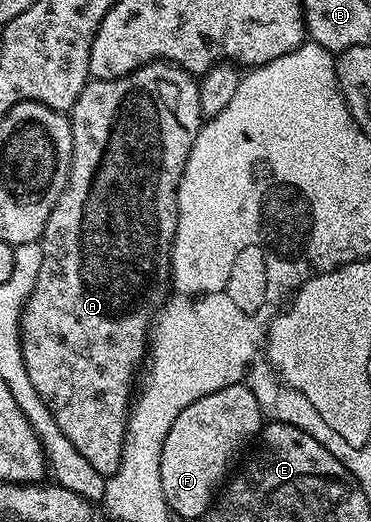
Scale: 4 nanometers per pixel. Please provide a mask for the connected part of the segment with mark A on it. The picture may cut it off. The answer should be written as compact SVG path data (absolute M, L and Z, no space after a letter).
M166 62L146 64L116 80L92 78L88 80L85 90L81 90L77 102L71 107L69 119L73 130L71 173L67 179L67 188L53 206L53 214L49 214L49 222L41 237L44 261L41 263L41 272L37 276L36 285L33 286L22 311L23 358L30 381L33 382L37 394L44 400L45 406L52 412L61 432L81 452L81 456L97 470L97 474L108 477L119 469L123 454L123 439L127 433L127 418L133 403L133 389L137 384L137 373L144 367L145 357L149 352L149 337L157 313L167 303L171 290L171 247L177 230L179 179L183 177L185 162L193 150L193 142L205 123L199 101L199 80L185 69L178 68L176 64Z

